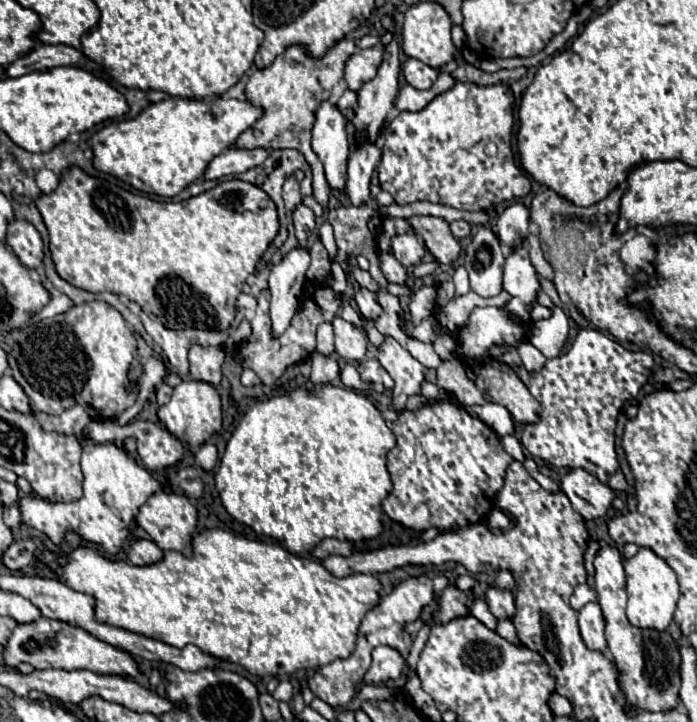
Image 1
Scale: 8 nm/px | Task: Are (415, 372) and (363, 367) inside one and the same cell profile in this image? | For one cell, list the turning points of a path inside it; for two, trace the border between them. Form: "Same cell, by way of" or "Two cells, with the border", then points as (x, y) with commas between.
Two cells, with the border (376, 358), (394, 381), (394, 387), (390, 393)

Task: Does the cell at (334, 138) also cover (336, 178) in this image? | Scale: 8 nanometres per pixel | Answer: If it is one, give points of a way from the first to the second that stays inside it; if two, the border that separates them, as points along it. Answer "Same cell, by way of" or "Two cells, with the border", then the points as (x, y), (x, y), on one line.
Same cell, by way of (333, 158)

